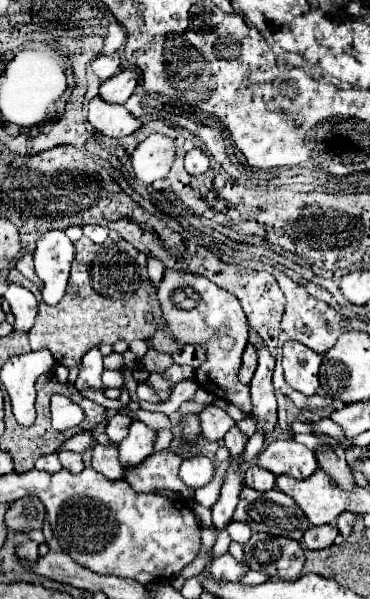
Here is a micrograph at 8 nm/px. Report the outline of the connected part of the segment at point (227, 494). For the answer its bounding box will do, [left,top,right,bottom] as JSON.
[213,463,241,529]

